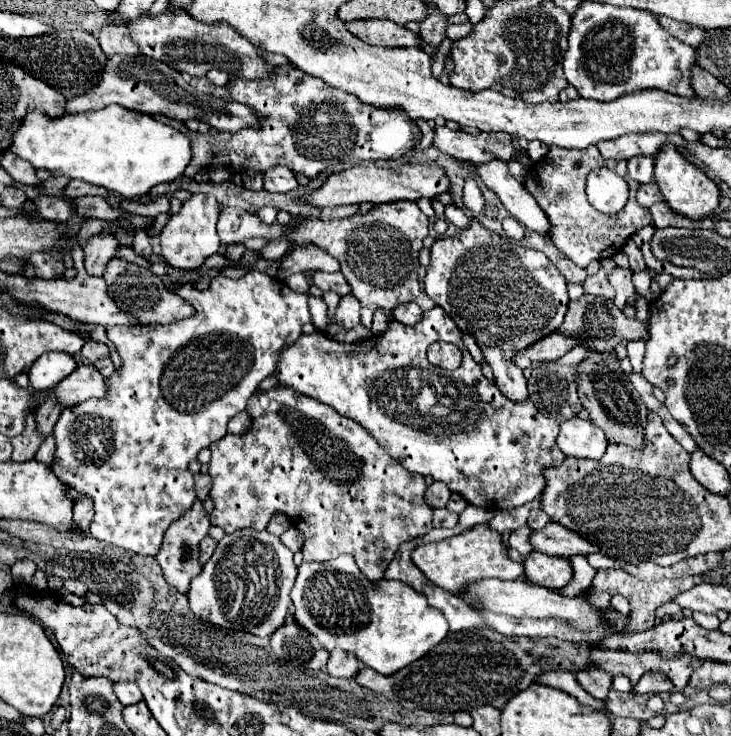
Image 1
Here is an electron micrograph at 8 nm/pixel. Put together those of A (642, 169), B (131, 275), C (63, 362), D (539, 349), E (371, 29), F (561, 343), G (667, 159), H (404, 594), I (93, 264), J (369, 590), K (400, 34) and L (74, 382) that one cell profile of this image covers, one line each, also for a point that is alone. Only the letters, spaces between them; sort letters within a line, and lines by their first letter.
A
B
C
D F
E K
G
H J
I
L

